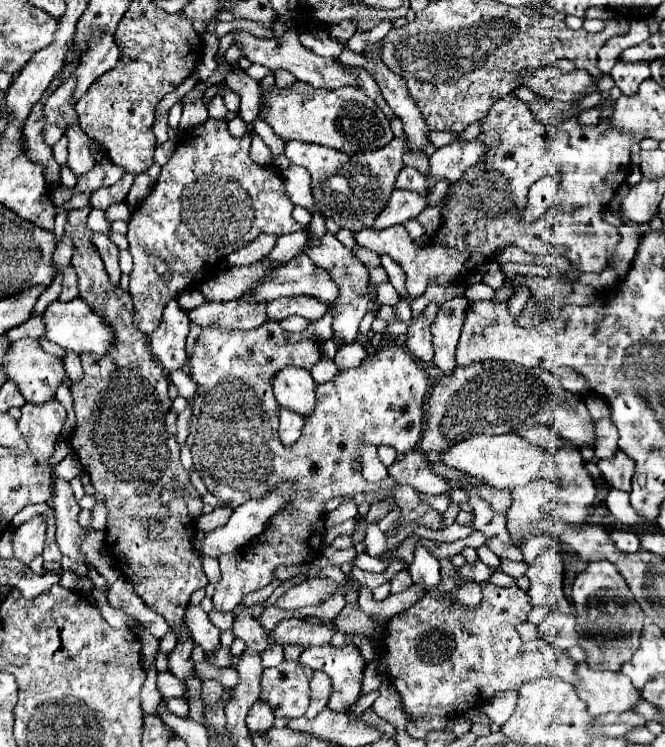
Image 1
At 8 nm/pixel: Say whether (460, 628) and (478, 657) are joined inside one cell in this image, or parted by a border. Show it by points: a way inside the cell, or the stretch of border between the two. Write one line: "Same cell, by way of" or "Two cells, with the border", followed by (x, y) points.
Same cell, by way of (457, 631)

